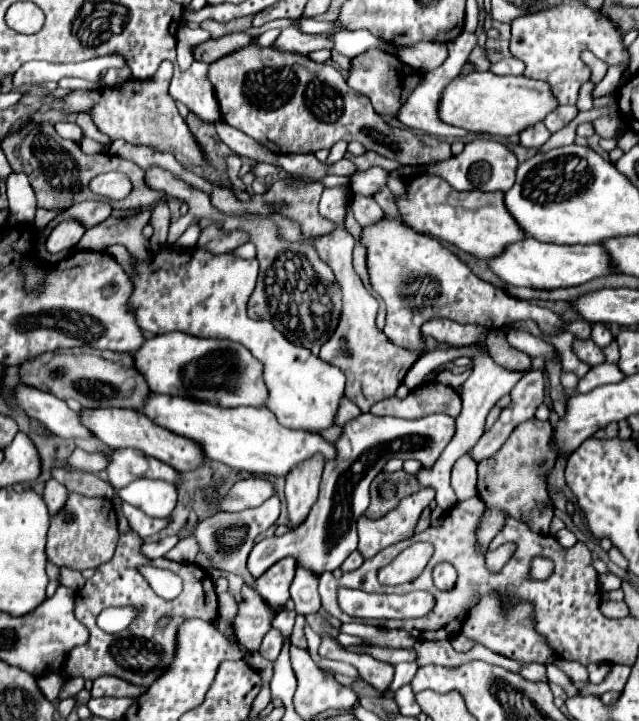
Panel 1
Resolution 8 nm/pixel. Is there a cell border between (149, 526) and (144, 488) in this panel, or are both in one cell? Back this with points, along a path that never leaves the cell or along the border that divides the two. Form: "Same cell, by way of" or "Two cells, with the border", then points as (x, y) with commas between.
Two cells, with the border (117, 494), (126, 503), (137, 507), (150, 517), (166, 518), (171, 516)

